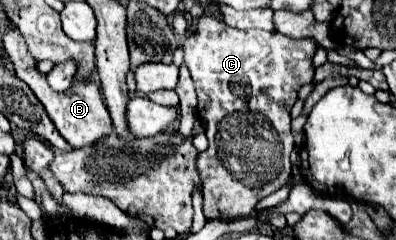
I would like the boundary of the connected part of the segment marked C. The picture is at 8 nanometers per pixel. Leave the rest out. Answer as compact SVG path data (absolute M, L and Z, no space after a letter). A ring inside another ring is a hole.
M210 16L200 18L196 32L184 40L184 64L190 70L198 94L196 112L206 124L206 136L210 142L208 150L200 152L196 158L196 168L204 190L206 218L248 218L254 214L258 200L288 184L290 152L294 148L294 136L290 130L290 108L298 100L298 88L304 84L312 84L314 52L314 38L296 40L278 32L268 34L264 30L236 30L222 20ZM232 158L236 158L238 164L232 164Z

